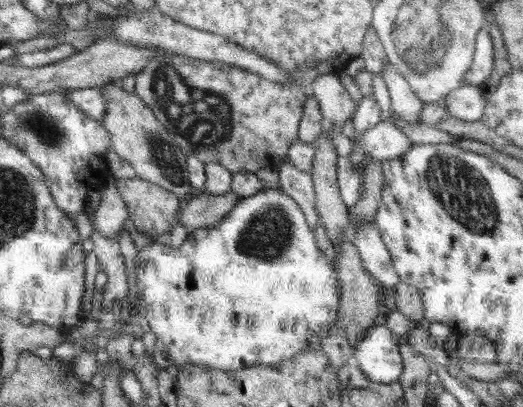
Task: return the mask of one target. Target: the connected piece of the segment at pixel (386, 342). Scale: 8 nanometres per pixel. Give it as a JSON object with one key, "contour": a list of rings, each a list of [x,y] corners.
{"contour":[[[383,324],[366,331],[363,339],[354,348],[353,357],[365,377],[383,384],[398,382],[403,372],[399,351],[401,338]]]}

